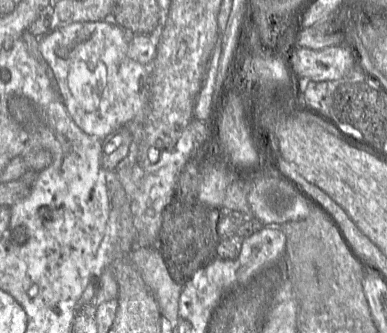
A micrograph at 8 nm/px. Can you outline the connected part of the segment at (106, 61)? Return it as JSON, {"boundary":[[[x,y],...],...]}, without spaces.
{"boundary":[[[102,20],[95,22],[68,23],[50,31],[39,39],[39,52],[45,62],[48,64],[57,82],[57,90],[61,95],[62,101],[67,109],[69,116],[85,133],[99,139],[103,139],[110,133],[133,122],[134,120],[144,119],[148,113],[150,67],[149,65],[144,65],[128,57],[127,51],[131,37],[132,34],[122,28],[120,25],[113,23],[110,20]]]}

